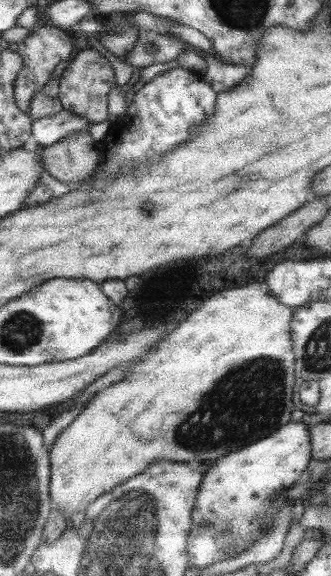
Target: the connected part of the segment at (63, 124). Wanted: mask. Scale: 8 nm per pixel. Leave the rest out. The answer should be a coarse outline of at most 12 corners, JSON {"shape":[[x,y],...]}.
{"shape":[[63,109],[34,123],[25,148],[37,151],[77,132],[91,121]]}

